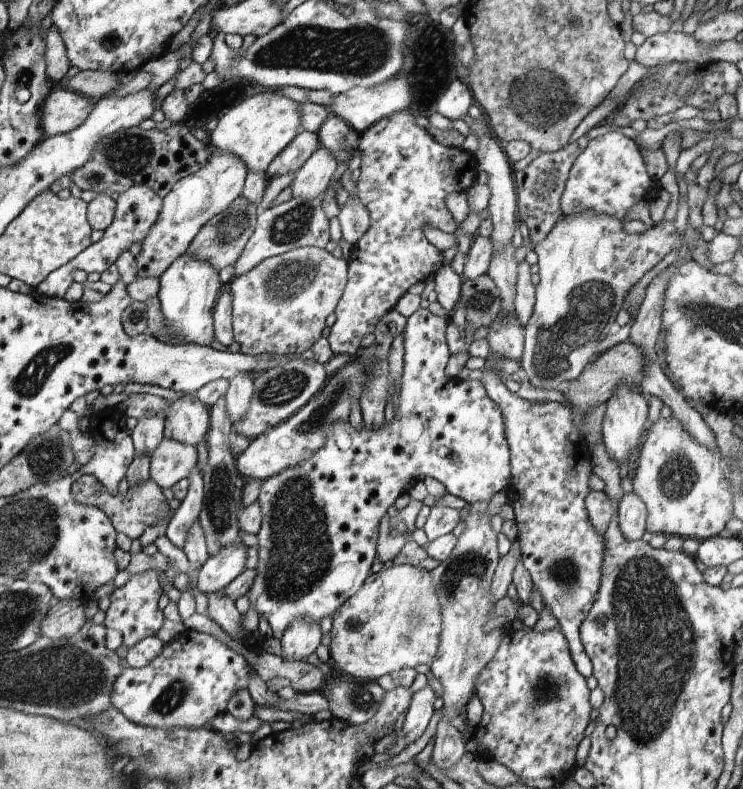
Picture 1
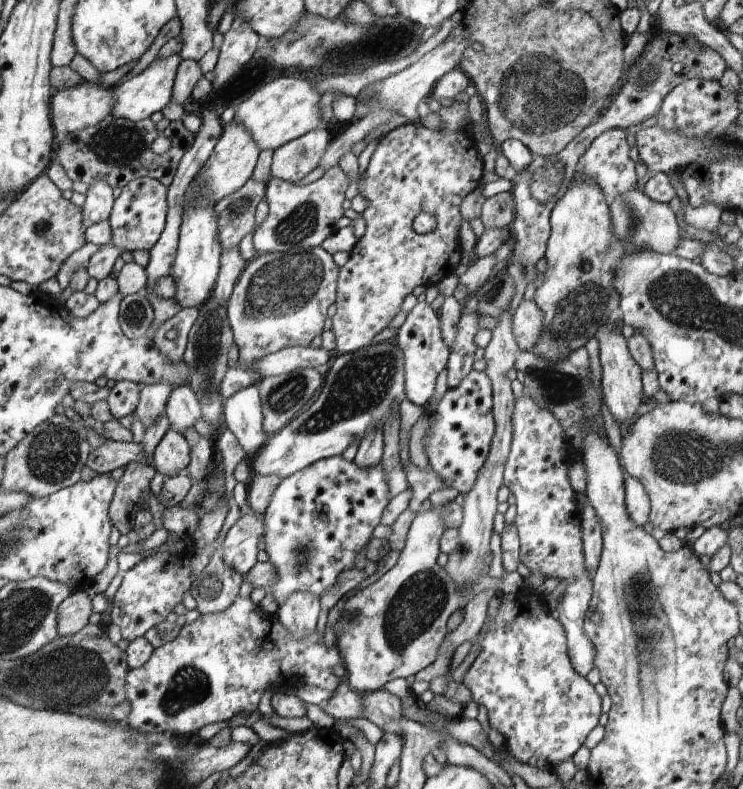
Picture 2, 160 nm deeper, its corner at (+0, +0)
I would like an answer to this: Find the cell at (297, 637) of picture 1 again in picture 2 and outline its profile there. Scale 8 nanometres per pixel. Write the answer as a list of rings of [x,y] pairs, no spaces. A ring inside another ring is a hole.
[[[310,591],[293,592],[278,607],[275,617],[298,638],[307,637],[318,622],[320,598]]]

